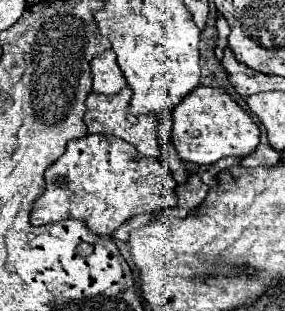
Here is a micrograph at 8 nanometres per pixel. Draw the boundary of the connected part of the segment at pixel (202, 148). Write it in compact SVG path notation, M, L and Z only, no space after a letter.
M196 87L174 109L171 141L182 161L196 165L214 165L224 157L244 159L250 155L260 141L260 129L230 95L214 87Z

